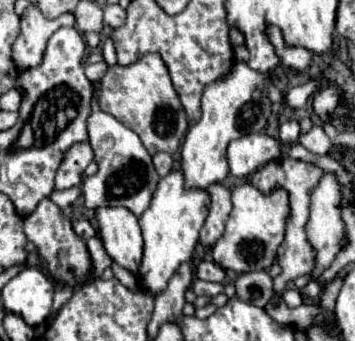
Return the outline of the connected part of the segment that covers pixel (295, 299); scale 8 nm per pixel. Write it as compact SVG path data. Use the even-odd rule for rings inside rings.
M289 288L289 290L285 290L281 298L283 298L283 302L285 302L289 308L297 308L297 306L303 304L303 296L301 296L301 292L299 292L297 288Z

